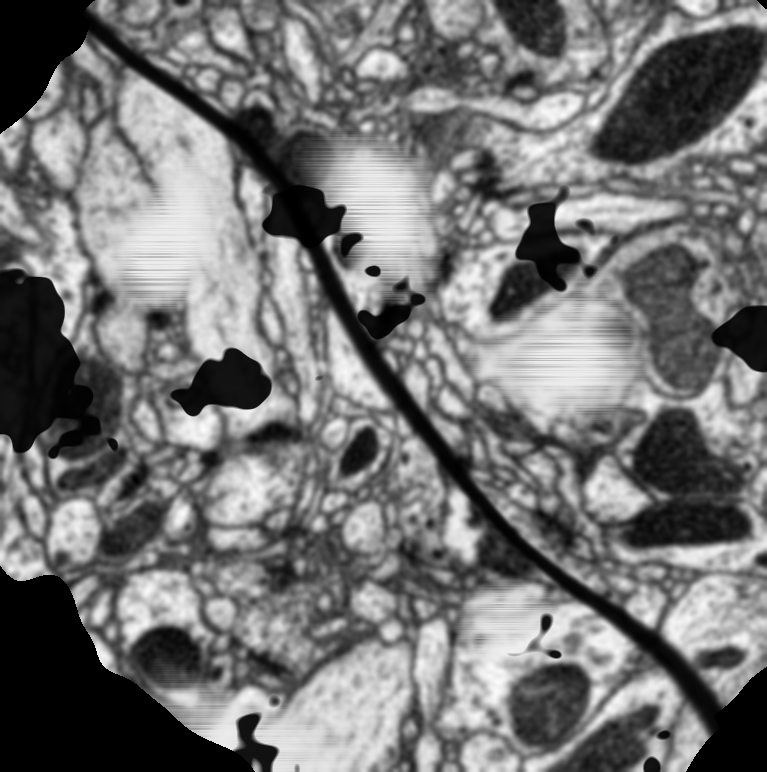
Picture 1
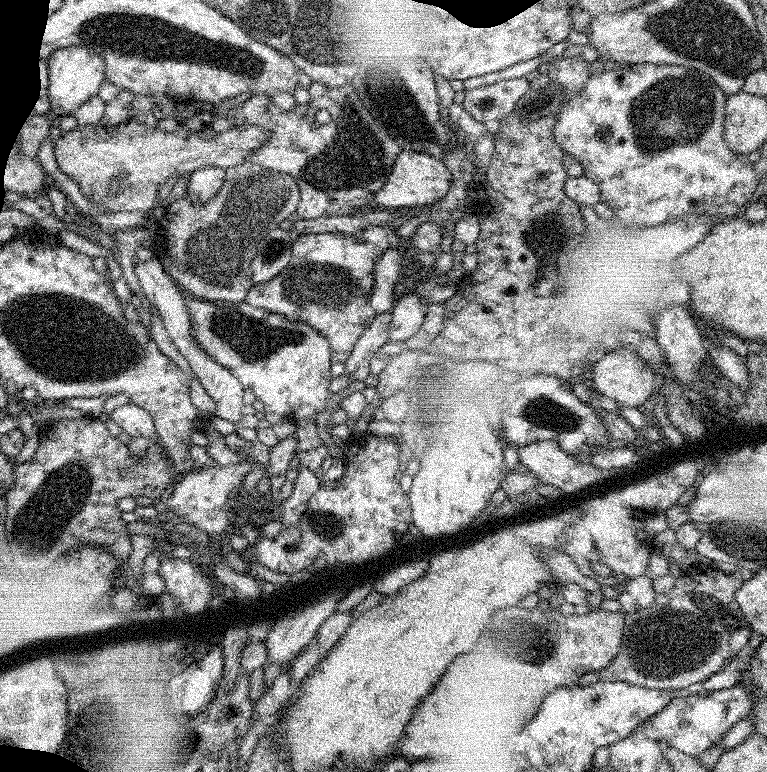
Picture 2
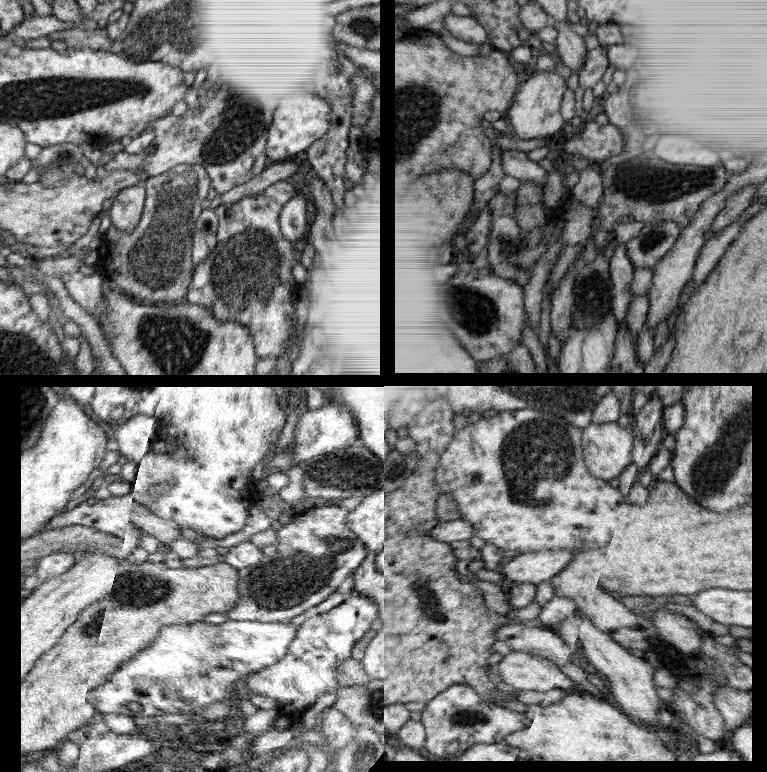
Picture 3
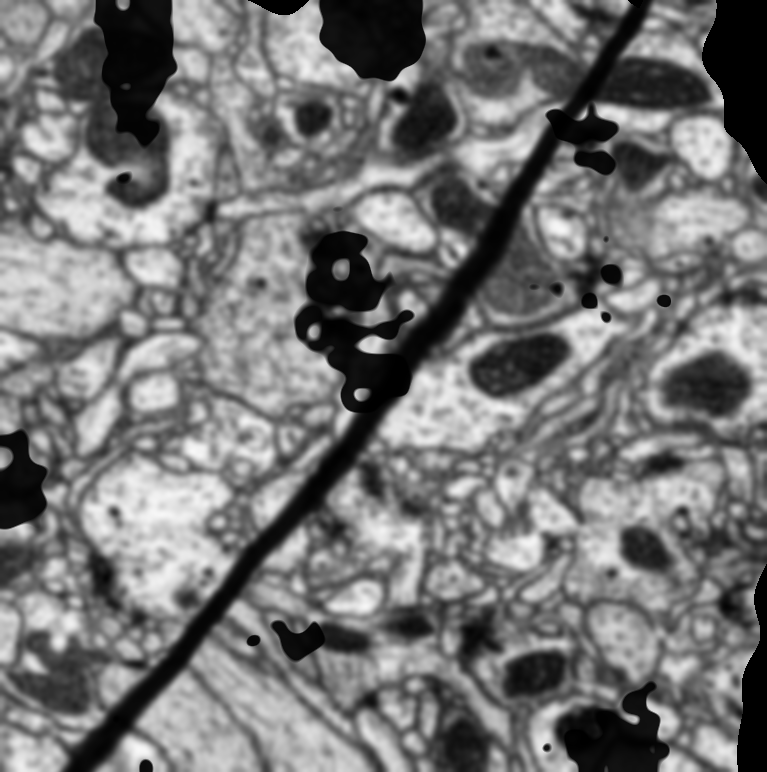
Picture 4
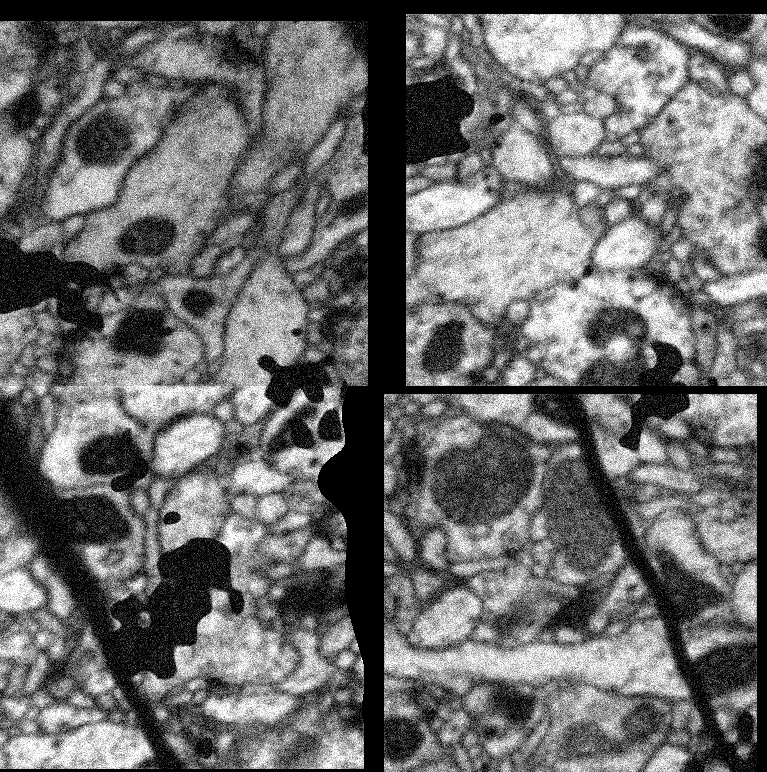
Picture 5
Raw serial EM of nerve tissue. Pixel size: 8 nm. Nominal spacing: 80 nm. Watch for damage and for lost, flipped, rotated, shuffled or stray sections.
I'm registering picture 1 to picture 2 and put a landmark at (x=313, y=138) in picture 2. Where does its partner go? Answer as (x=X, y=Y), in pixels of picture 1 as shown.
(x=718, y=432)

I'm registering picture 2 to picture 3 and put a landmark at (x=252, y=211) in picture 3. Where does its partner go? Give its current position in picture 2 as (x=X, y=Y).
(x=340, y=246)

